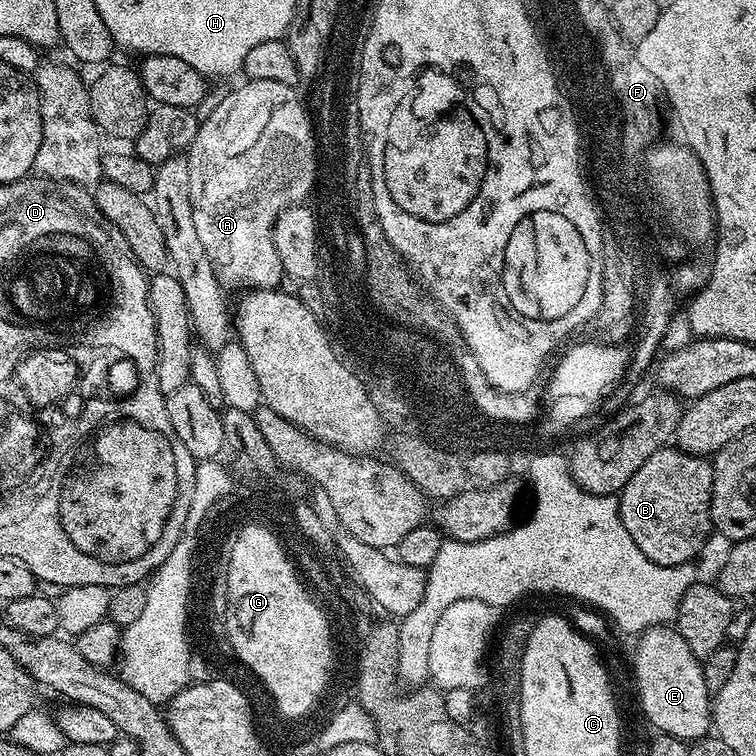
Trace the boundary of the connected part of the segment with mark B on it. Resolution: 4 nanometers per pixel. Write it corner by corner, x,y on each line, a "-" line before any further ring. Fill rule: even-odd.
661,452
648,460
640,471
634,473
619,492
620,517
622,526
634,538
634,546
646,554
658,566
678,566
692,564
695,556
704,548
708,535
713,535
712,515
710,514
710,498
712,497
712,462
703,456
686,457
680,453

